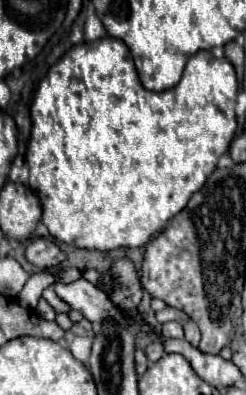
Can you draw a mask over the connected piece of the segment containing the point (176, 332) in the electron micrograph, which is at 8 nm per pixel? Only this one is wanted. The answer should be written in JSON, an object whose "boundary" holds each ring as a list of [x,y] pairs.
{"boundary":[[[165,322],[163,324],[163,338],[183,338],[183,328],[179,322]]]}

